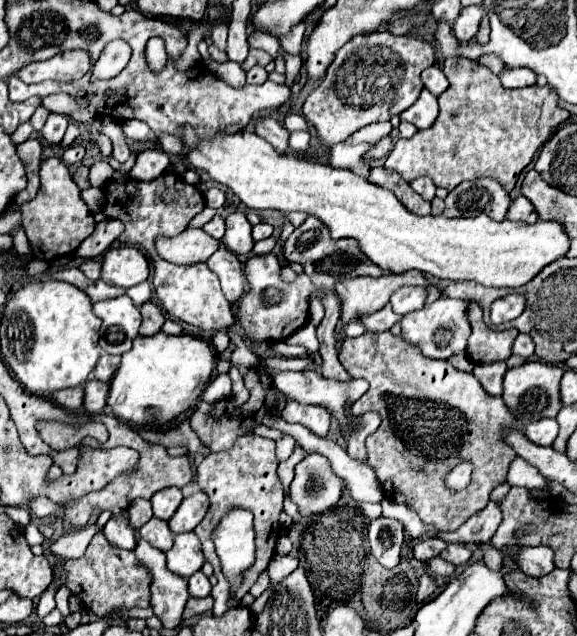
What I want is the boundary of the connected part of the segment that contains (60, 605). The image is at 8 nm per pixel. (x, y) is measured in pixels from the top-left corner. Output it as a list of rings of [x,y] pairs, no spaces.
[[[65,585],[61,586],[55,594],[56,608],[61,612],[63,619],[71,613],[68,605],[70,595],[71,592]]]

